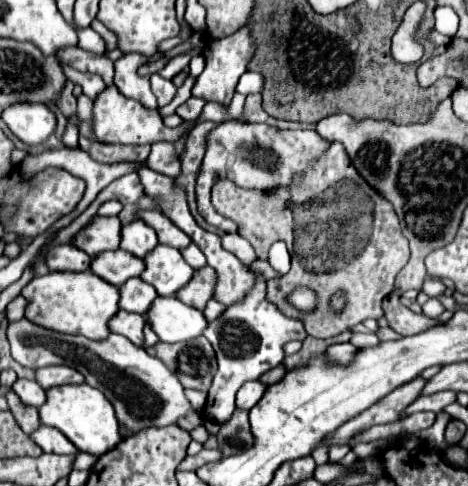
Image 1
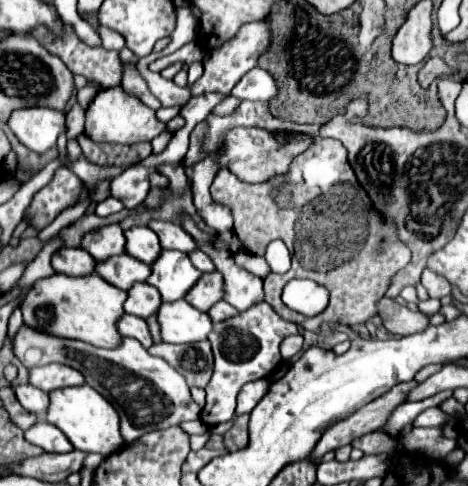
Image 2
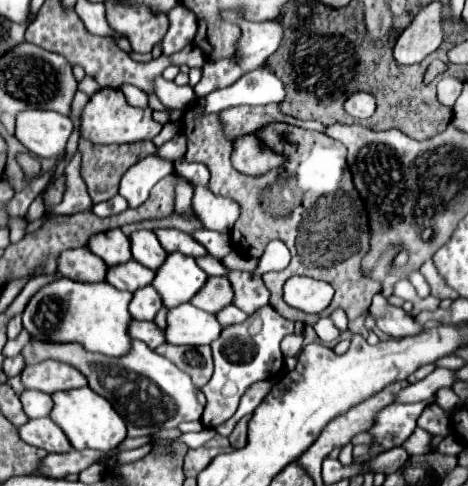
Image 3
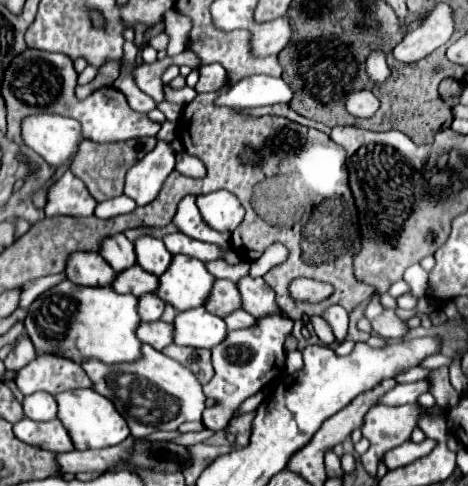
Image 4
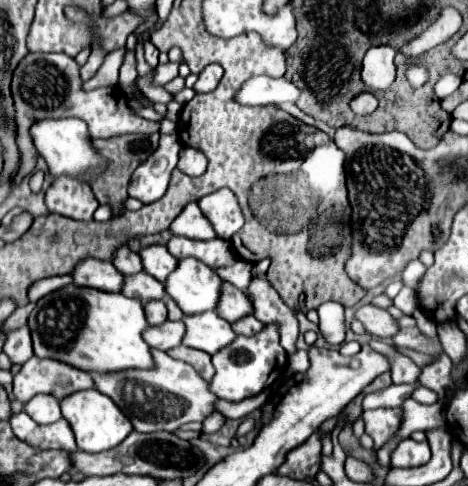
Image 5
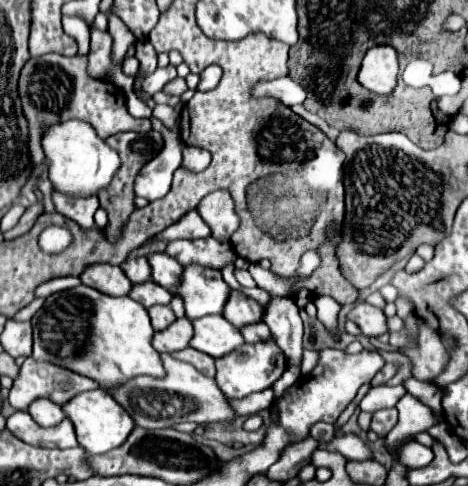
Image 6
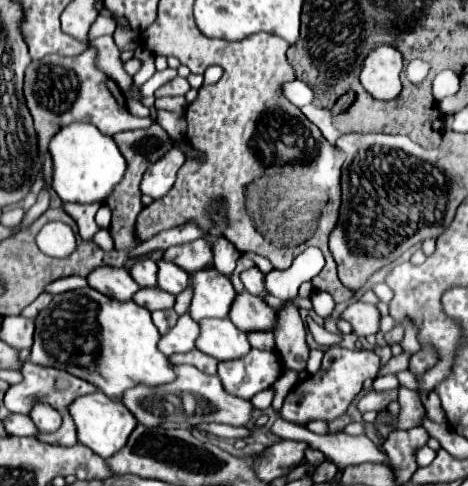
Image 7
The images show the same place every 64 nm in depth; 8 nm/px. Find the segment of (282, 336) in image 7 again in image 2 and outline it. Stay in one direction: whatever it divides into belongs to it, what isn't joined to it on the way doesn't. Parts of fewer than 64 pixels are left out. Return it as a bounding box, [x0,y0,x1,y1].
[184,218,264,312]

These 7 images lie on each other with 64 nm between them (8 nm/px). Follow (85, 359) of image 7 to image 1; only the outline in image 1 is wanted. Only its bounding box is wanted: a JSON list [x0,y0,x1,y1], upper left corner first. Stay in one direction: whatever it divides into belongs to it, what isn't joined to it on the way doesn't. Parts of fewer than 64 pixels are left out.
[22,270,120,340]

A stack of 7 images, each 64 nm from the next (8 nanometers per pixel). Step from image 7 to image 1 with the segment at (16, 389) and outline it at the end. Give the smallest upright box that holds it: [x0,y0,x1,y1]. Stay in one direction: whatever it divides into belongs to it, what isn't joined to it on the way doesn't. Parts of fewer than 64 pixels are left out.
[36,366,84,390]

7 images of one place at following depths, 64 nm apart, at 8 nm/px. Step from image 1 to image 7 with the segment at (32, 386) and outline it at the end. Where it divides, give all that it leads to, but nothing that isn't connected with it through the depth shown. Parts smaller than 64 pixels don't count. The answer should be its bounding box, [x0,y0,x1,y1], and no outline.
[30,404,62,434]

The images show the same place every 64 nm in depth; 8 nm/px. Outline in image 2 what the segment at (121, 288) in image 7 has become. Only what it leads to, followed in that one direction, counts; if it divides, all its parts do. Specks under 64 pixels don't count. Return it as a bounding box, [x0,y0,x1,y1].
[52,248,96,276]

